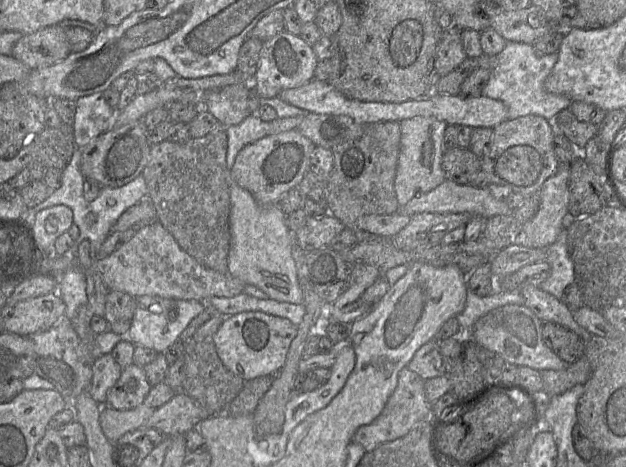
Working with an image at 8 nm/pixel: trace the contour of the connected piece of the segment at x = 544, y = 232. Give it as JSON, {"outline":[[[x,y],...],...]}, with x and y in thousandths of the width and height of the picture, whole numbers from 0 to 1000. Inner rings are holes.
{"outline":[[[895,351],[890,366],[859,411],[863,439],[858,456],[832,484],[829,516],[847,531],[874,531],[899,490],[898,471],[907,450],[907,388],[911,353]]]}

